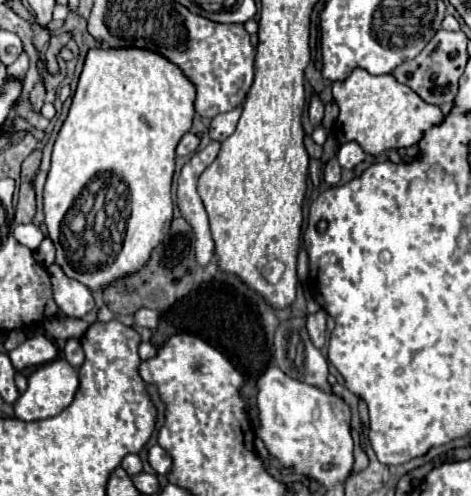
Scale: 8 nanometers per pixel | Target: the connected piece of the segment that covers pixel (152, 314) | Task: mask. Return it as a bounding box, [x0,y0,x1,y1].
[133,309,159,329]

